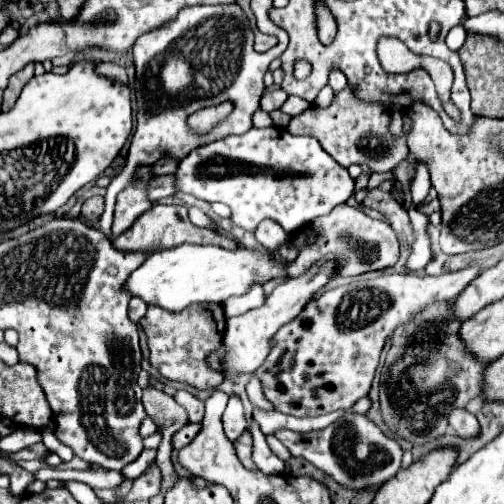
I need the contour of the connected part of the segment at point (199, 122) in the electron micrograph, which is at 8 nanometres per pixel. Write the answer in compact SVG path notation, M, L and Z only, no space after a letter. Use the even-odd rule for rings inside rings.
M222 103L222 105L216 105L216 107L206 107L206 109L200 109L198 113L194 113L188 123L192 129L200 131L200 133L208 133L218 121L222 121L228 113L232 111L232 103Z

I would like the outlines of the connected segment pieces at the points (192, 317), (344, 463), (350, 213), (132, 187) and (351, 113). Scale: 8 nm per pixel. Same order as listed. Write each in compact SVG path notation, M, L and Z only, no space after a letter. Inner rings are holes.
M150 305L146 315L140 319L140 325L148 337L148 347L150 347L150 363L160 371L160 375L172 379L172 381L182 381L188 383L196 389L216 389L224 377L210 369L206 365L206 355L214 349L220 347L222 335L224 335L224 317L222 311L212 307L206 309L204 305L188 307L180 313L168 313L164 309L158 309Z
M346 413L326 429L318 429L310 433L278 429L274 435L288 447L288 451L294 457L304 457L324 473L332 475L338 483L354 489L386 483L390 477L396 475L402 461L400 443L384 435L384 431L376 423L372 423L366 415L360 413Z
M346 203L338 205L334 211L330 211L328 215L324 217L318 217L316 221L312 221L310 225L306 225L302 231L296 233L296 241L302 241L304 239L304 233L310 229L316 229L316 243L312 245L304 245L300 249L300 255L294 263L290 263L286 267L288 271L288 277L296 277L296 275L302 275L314 261L318 261L320 257L328 255L328 253L336 253L340 255L346 265L342 267L342 275L362 275L362 273L368 273L368 271L378 271L378 269L388 269L388 267L394 267L398 257L400 257L400 243L398 243L398 237L394 233L394 229L384 223L384 221L378 221L378 219L372 219L368 217L364 211L356 209L356 207L350 207Z
M140 167L136 171L136 179L118 193L116 209L114 209L114 223L112 233L114 237L122 235L144 211L152 207L152 201L148 199L148 181L154 177L152 167Z
M346 85L328 107L308 107L292 117L286 129L292 135L314 135L322 149L344 167L362 165L372 173L390 173L406 159L406 137L392 137L388 109L384 109L384 105L372 105L372 101L360 101L352 85Z

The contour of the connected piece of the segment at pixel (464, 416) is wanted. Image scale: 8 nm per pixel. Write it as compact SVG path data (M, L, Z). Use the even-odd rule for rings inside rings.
M452 409L448 423L460 437L474 437L474 435L478 435L478 429L480 429L476 417L466 409Z

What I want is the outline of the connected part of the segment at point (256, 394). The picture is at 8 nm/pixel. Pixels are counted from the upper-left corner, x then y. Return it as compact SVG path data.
M256 375L246 385L246 391L248 391L248 397L250 397L252 405L256 405L258 409L264 409L264 411L272 411L272 405L270 405L270 401L266 401L262 385L260 385L260 379Z

